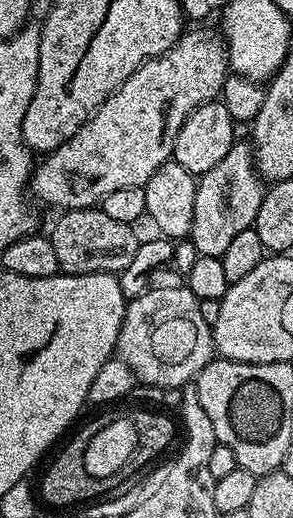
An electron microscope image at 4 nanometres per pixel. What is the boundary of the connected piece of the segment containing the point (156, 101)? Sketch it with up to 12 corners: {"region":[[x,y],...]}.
{"region":[[184,30],[34,168],[63,211],[142,187],[220,98],[218,30]]}

